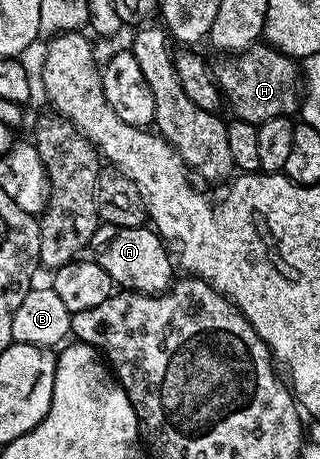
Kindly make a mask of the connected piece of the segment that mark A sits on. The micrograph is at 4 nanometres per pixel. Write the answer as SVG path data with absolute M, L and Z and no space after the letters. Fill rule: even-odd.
M101 224L93 235L91 256L99 266L103 266L103 270L107 270L107 274L111 274L114 285L130 292L155 296L167 291L175 280L175 264L170 249L166 241L149 226L120 228L114 224Z

